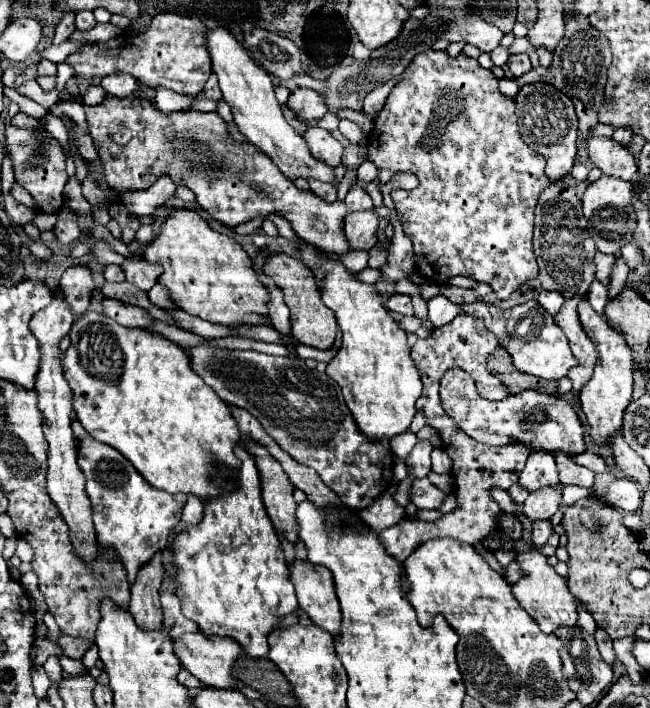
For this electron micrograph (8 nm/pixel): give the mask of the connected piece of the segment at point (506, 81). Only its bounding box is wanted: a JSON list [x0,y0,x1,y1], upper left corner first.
[499,75,519,97]

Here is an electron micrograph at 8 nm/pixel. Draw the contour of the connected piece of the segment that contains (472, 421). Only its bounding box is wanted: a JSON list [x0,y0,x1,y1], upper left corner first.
[441,367,585,455]

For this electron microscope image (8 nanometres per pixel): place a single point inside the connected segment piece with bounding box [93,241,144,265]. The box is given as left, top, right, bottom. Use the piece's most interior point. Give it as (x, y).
(104, 254)

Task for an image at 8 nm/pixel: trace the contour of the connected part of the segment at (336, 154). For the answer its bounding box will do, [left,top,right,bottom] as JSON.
[305,127,343,167]

